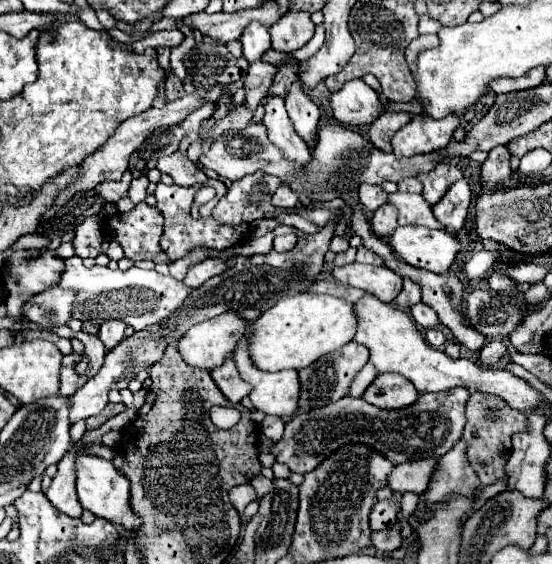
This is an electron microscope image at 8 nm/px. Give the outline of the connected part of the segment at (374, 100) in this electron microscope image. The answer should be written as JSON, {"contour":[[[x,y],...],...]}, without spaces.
{"contour":[[[361,79],[343,85],[341,91],[331,95],[331,109],[335,119],[351,127],[369,127],[381,115],[381,101],[377,93]]]}

